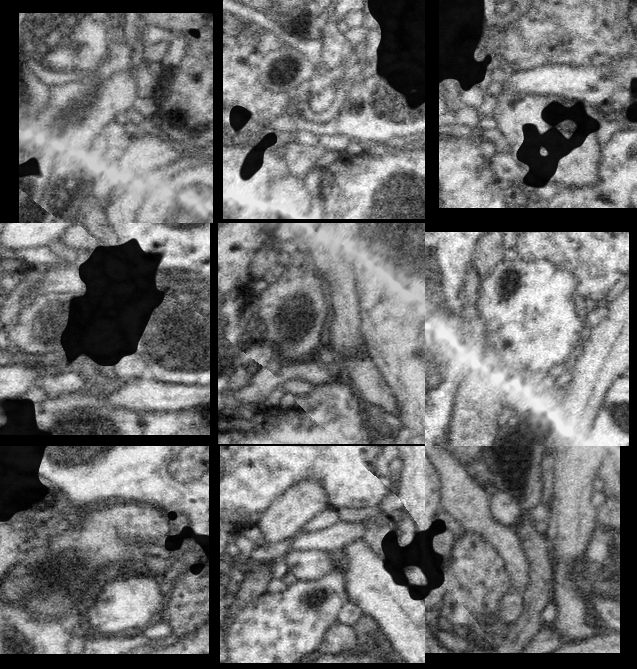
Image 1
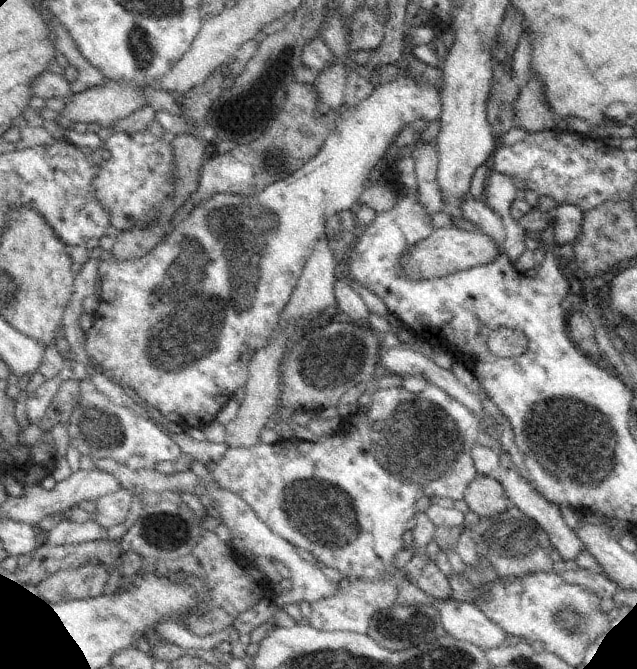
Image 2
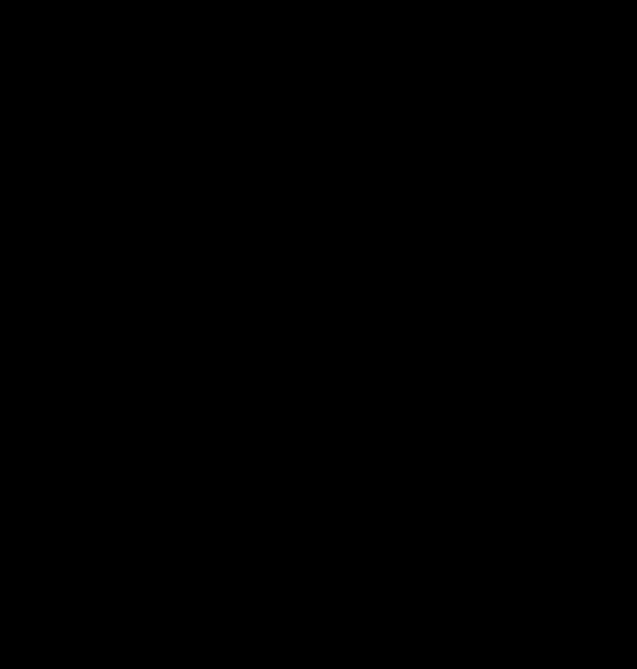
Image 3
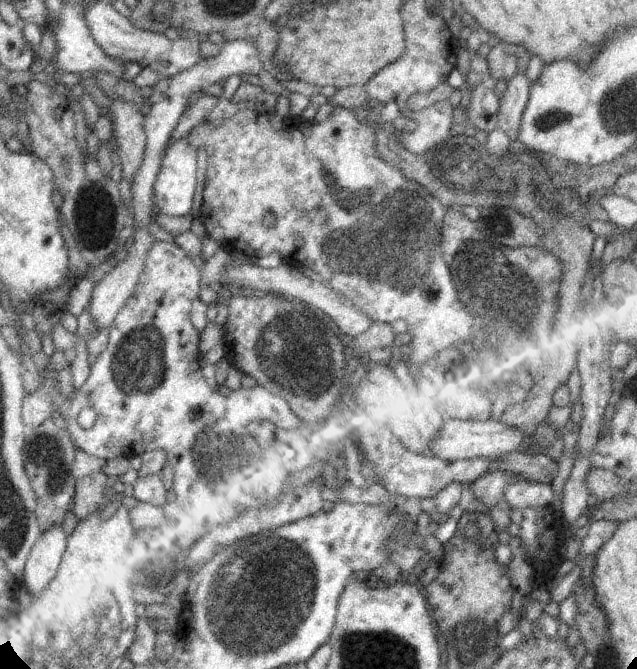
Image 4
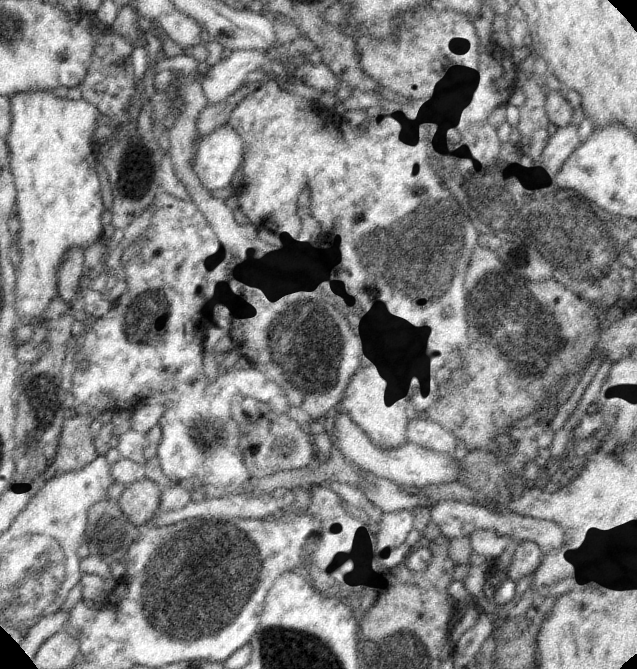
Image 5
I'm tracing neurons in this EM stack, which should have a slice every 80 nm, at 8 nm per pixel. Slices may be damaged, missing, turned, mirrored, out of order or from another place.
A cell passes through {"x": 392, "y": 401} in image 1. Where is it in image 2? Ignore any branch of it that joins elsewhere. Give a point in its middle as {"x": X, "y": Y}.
{"x": 314, "y": 293}

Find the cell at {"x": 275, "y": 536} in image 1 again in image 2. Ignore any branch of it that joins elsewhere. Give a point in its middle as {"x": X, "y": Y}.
{"x": 446, "y": 249}

